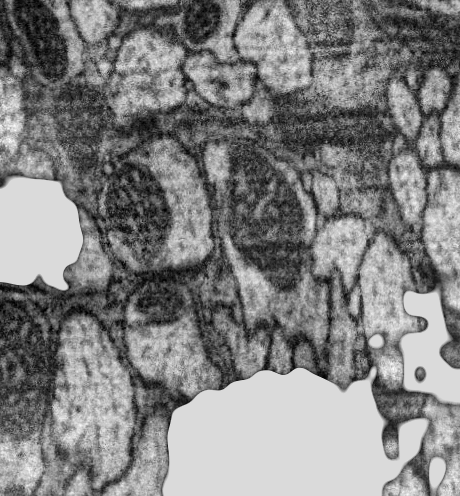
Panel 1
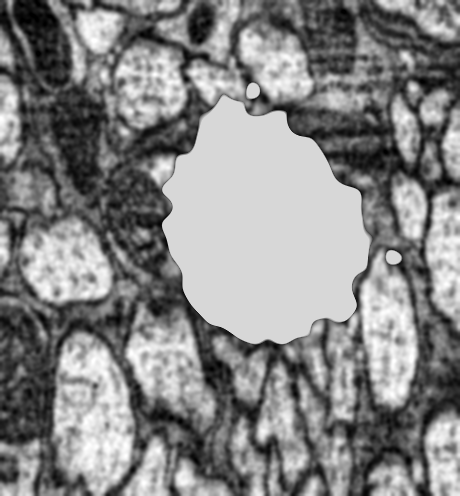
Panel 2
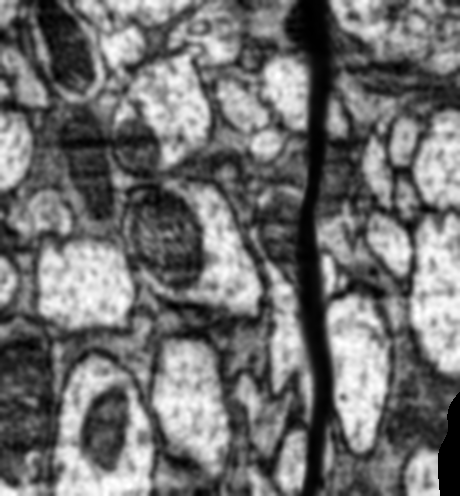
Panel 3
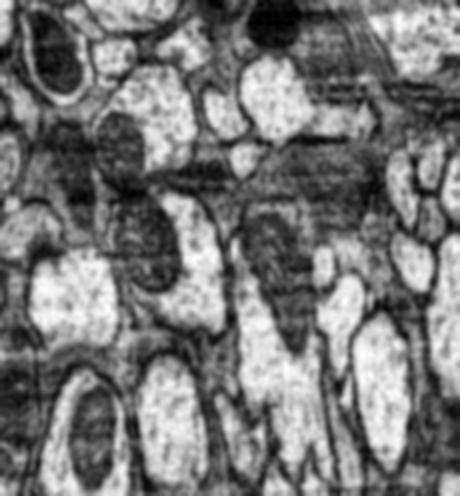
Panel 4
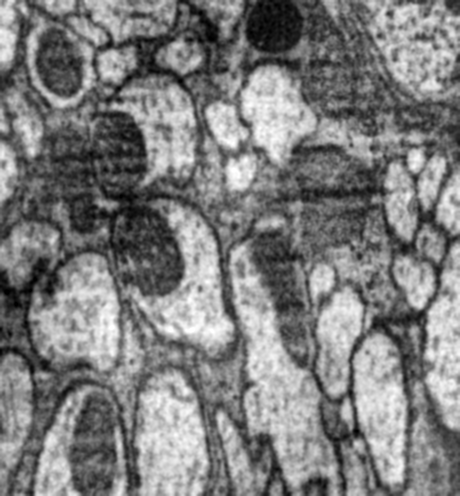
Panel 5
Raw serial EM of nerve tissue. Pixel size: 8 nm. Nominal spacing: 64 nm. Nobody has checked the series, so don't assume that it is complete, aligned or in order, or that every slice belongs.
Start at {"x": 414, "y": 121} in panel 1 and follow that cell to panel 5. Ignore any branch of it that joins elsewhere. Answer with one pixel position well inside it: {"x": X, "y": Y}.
{"x": 401, "y": 207}

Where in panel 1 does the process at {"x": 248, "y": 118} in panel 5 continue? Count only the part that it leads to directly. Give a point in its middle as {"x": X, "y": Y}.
{"x": 267, "y": 33}

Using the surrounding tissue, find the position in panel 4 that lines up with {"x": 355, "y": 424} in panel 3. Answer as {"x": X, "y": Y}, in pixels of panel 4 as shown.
{"x": 382, "y": 426}

